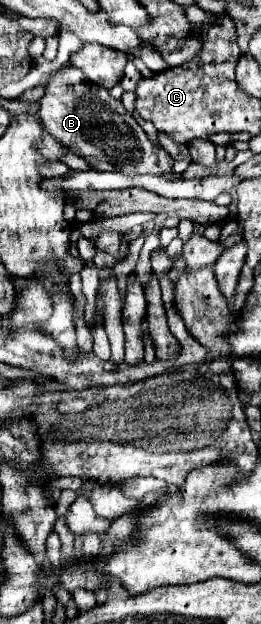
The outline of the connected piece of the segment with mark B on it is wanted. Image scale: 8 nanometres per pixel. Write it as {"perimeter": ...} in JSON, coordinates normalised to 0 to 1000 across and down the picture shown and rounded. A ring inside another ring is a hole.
{"perimeter":[[[272,103],[195,119],[195,131],[157,157],[149,186],[172,208],[234,234],[326,253],[349,272],[464,276],[494,282],[640,282],[663,269],[663,253],[563,221],[556,208],[510,192],[502,183],[487,183],[464,160],[425,157],[402,141],[326,128],[295,109],[272,109]]]}

